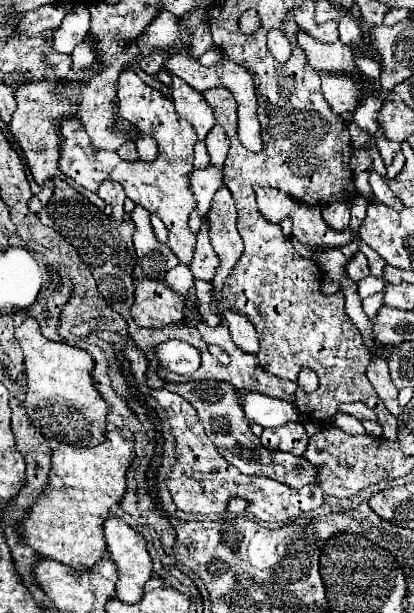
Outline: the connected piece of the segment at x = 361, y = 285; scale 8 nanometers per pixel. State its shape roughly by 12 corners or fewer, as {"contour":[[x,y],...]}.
{"contour":[[367,276],[357,282],[357,294],[367,298],[385,288],[383,278]]}

